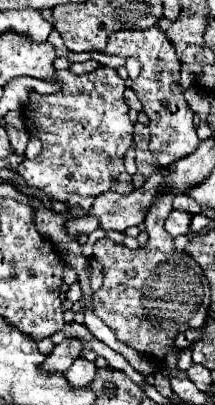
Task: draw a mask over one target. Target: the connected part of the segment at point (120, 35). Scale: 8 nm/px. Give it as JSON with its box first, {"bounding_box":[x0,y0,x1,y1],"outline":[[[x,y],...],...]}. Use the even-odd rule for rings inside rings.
{"bounding_box":[104,26,198,166],"outline":[[[152,26],[148,30],[120,30],[108,36],[108,44],[104,54],[122,56],[122,58],[136,58],[142,64],[142,72],[136,80],[132,80],[132,90],[140,98],[144,112],[148,114],[148,128],[152,134],[150,152],[158,160],[160,166],[172,164],[182,156],[194,152],[198,148],[198,136],[194,128],[194,112],[190,110],[184,90],[180,86],[180,60],[176,56],[174,46],[170,44],[164,30]]]}

